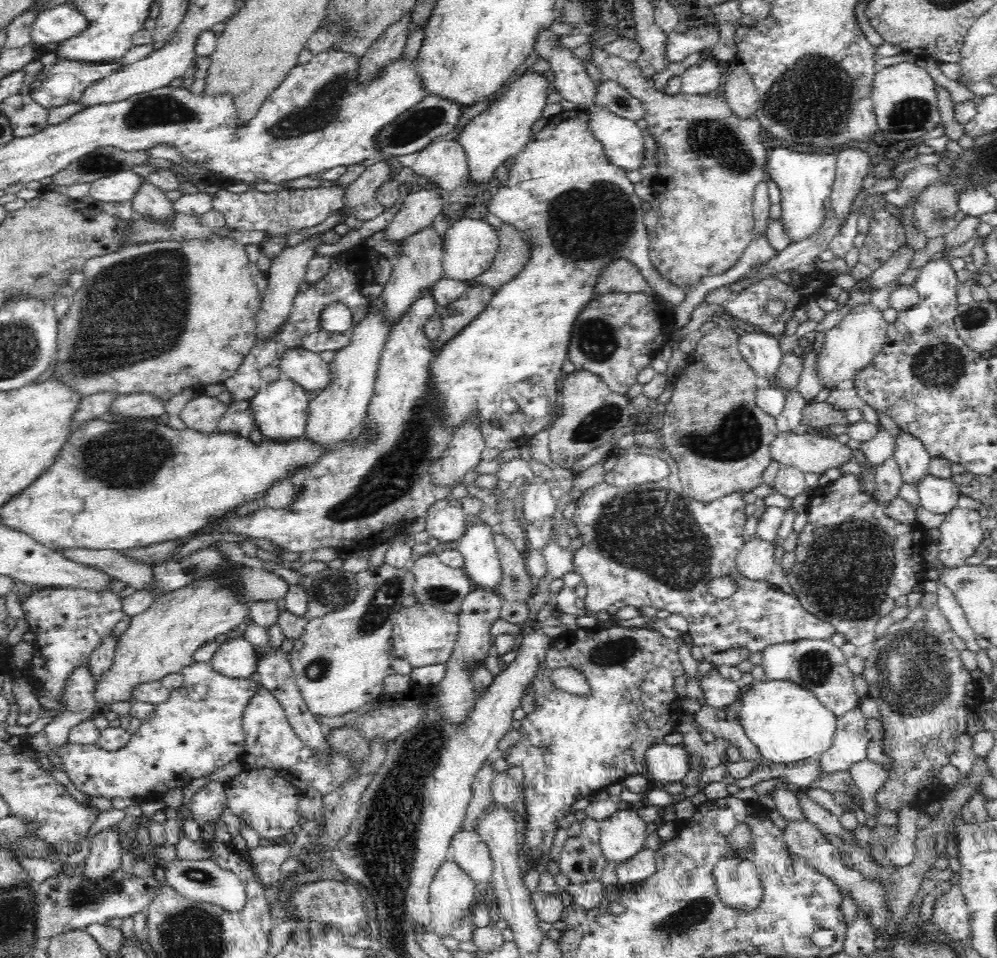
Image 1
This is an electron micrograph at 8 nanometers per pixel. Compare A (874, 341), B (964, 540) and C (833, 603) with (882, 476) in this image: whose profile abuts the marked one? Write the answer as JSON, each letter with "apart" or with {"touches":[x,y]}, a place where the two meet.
{"A":"apart","B":"apart","C":{"touches":[879,502]}}

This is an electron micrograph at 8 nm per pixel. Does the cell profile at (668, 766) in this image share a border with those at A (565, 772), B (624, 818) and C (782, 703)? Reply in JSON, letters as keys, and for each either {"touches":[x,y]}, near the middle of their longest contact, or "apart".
{"A":{"touches":[644,756]},"B":"apart","C":"apart"}

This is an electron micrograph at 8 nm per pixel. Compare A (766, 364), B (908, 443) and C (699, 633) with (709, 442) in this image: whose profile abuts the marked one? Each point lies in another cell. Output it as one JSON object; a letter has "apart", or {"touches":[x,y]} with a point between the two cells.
{"A":{"touches":[746,361]},"B":"apart","C":{"touches":[701,501]}}

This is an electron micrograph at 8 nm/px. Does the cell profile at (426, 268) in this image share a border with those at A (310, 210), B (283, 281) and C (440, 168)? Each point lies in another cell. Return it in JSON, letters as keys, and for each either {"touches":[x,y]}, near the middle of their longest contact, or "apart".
{"A":"apart","B":"apart","C":"apart"}

